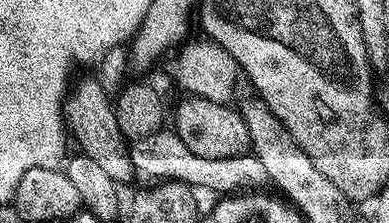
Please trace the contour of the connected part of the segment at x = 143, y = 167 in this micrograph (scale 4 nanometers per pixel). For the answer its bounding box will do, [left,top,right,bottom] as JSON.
[128,129,267,193]

